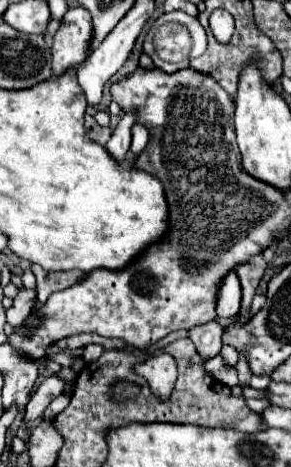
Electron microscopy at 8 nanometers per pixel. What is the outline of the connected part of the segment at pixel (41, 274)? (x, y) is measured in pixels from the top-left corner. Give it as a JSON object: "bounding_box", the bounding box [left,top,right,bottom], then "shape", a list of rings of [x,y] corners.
{"bounding_box":[31,264,83,304],"shape":[[[33,264],[31,270],[33,270],[35,278],[37,278],[37,300],[41,304],[45,304],[45,300],[51,296],[51,292],[69,288],[69,286],[73,286],[75,282],[79,282],[83,278],[83,274],[77,272],[77,270],[69,270],[69,272],[47,272],[47,270],[43,270],[37,264]]]}

